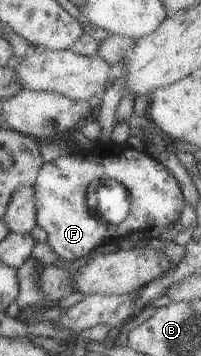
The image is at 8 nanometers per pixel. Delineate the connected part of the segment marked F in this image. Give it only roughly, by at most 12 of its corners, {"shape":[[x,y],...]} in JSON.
{"shape":[[145,150],[44,161],[36,224],[73,261],[185,208]]}

